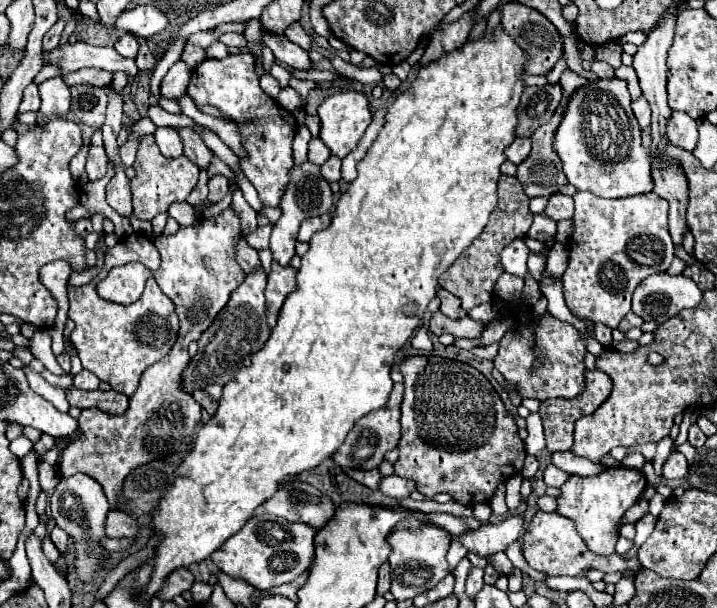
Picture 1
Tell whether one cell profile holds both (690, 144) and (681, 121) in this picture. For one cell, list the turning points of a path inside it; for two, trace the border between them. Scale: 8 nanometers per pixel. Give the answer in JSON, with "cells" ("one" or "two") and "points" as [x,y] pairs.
{"cells":"one","points":[[686,133]]}

